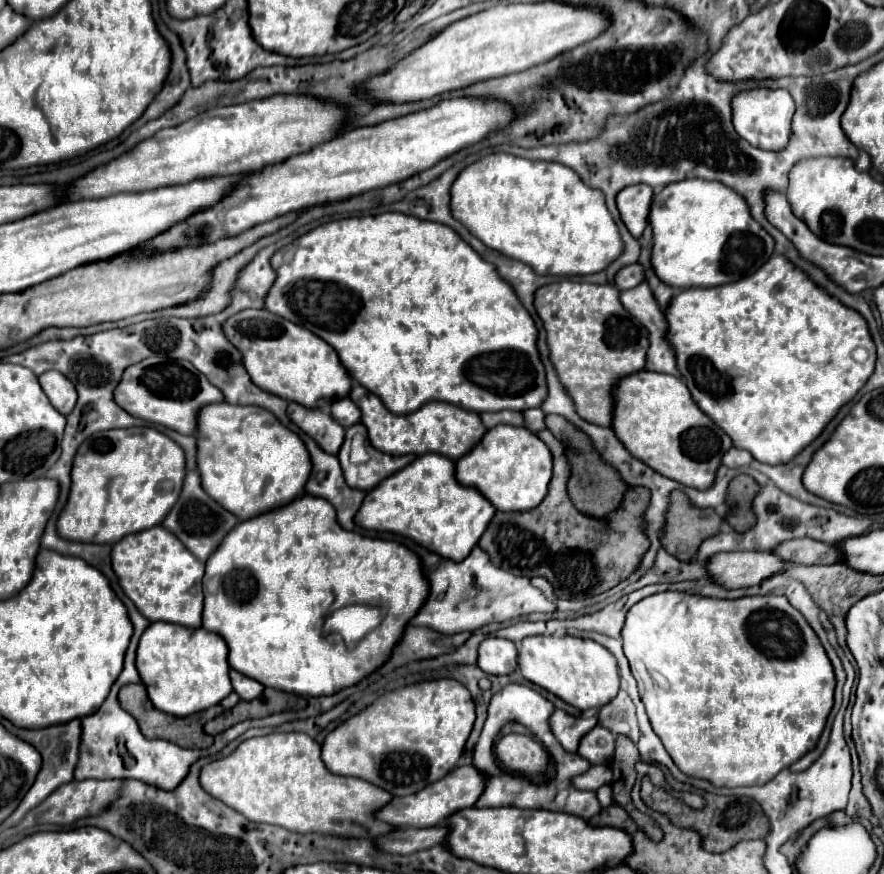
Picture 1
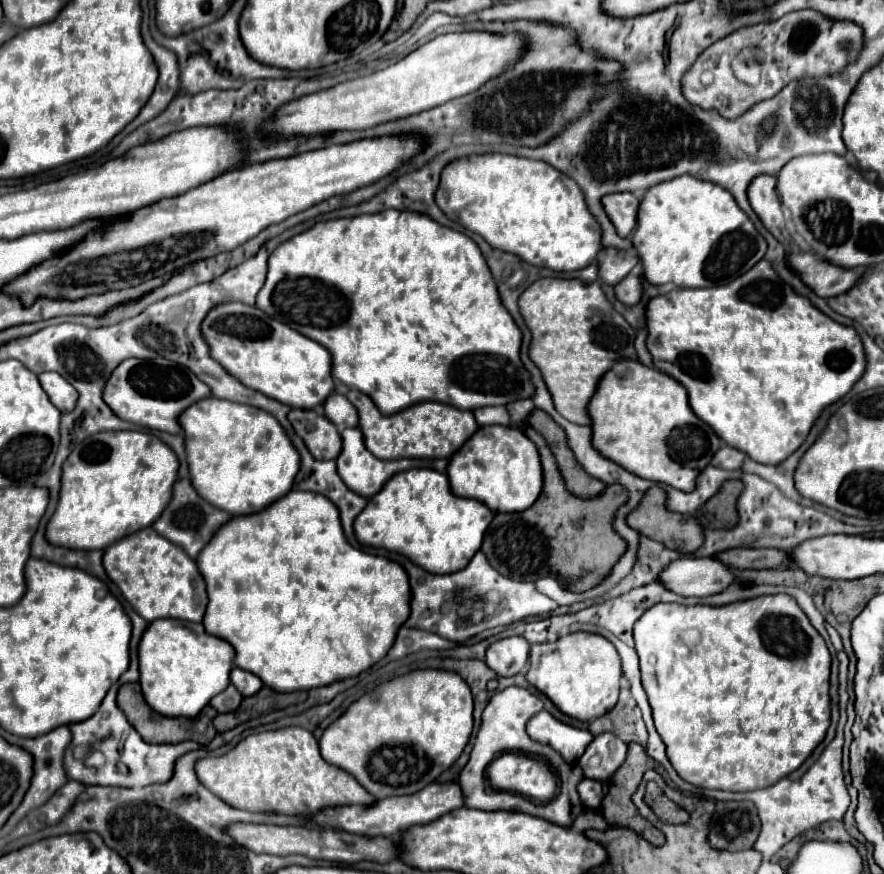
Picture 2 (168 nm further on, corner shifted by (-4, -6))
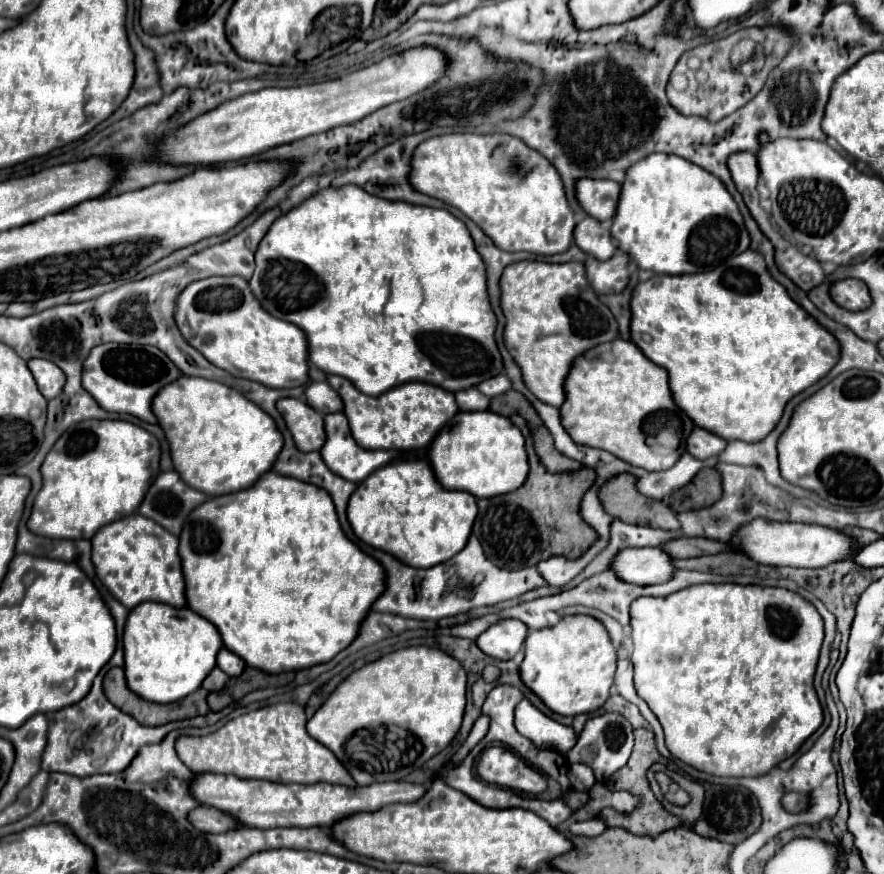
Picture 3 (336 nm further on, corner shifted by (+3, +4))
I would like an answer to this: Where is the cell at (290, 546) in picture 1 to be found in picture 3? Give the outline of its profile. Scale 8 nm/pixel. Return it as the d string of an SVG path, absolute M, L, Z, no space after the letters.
M272 470L266 472L254 486L250 486L246 490L216 496L216 498L204 502L202 506L198 506L198 510L194 510L194 514L190 514L190 520L186 520L186 526L182 528L178 552L182 558L182 570L184 570L184 580L186 580L188 608L192 608L196 614L202 614L202 618L210 620L218 628L226 648L230 648L234 654L238 654L248 666L258 668L268 674L298 672L304 668L312 668L316 664L330 662L338 652L342 652L356 640L360 626L370 612L370 602L374 602L374 598L378 598L378 594L382 594L382 590L386 590L384 566L376 558L364 554L356 544L352 544L344 536L342 528L338 526L338 516L336 516L334 502L330 498L330 494L326 490L322 490L320 486L310 486L308 482L302 482L302 480L296 480L290 476L280 476Z

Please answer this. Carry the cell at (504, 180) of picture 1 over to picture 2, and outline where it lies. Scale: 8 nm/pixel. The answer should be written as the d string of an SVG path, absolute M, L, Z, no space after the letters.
M493 152L479 156L471 154L461 160L449 162L441 172L435 202L451 220L455 220L459 210L457 220L467 230L483 236L493 248L511 252L533 266L543 266L559 272L581 270L595 260L597 248L601 248L601 228L597 228L597 220L589 216L581 188L577 188L577 184L569 180L569 176L557 172L553 166L543 164L541 160Z

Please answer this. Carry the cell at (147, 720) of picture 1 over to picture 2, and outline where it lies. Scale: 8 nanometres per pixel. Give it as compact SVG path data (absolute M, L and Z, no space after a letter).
M131 682L131 684L123 684L117 692L117 704L119 708L123 710L123 714L127 716L129 724L143 736L145 742L149 744L163 744L163 742L183 742L183 740L195 740L199 744L207 744L215 734L215 726L213 726L213 718L217 716L215 708L211 706L205 706L201 710L199 716L195 718L167 718L167 716L161 716L161 714L155 714L143 700L143 694L141 694L141 688L137 682Z

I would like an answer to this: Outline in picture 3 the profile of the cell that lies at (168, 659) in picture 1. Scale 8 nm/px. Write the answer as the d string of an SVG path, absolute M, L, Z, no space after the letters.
M160 602L138 604L124 630L124 670L128 688L150 702L178 702L196 692L216 666L222 638L212 622L194 614L190 608L172 608Z

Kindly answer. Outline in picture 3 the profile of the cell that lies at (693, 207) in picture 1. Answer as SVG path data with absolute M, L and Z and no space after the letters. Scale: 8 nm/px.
M652 154L628 168L622 184L620 204L616 216L612 218L612 236L618 246L636 260L638 268L652 270L656 274L706 272L708 266L714 266L714 262L738 256L750 248L750 236L744 226L744 218L722 182L700 166L670 154Z

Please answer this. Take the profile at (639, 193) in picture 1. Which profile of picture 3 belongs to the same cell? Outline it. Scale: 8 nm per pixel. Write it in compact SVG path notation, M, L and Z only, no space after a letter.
M578 180L576 196L580 206L600 222L612 220L620 200L620 184L614 180Z

